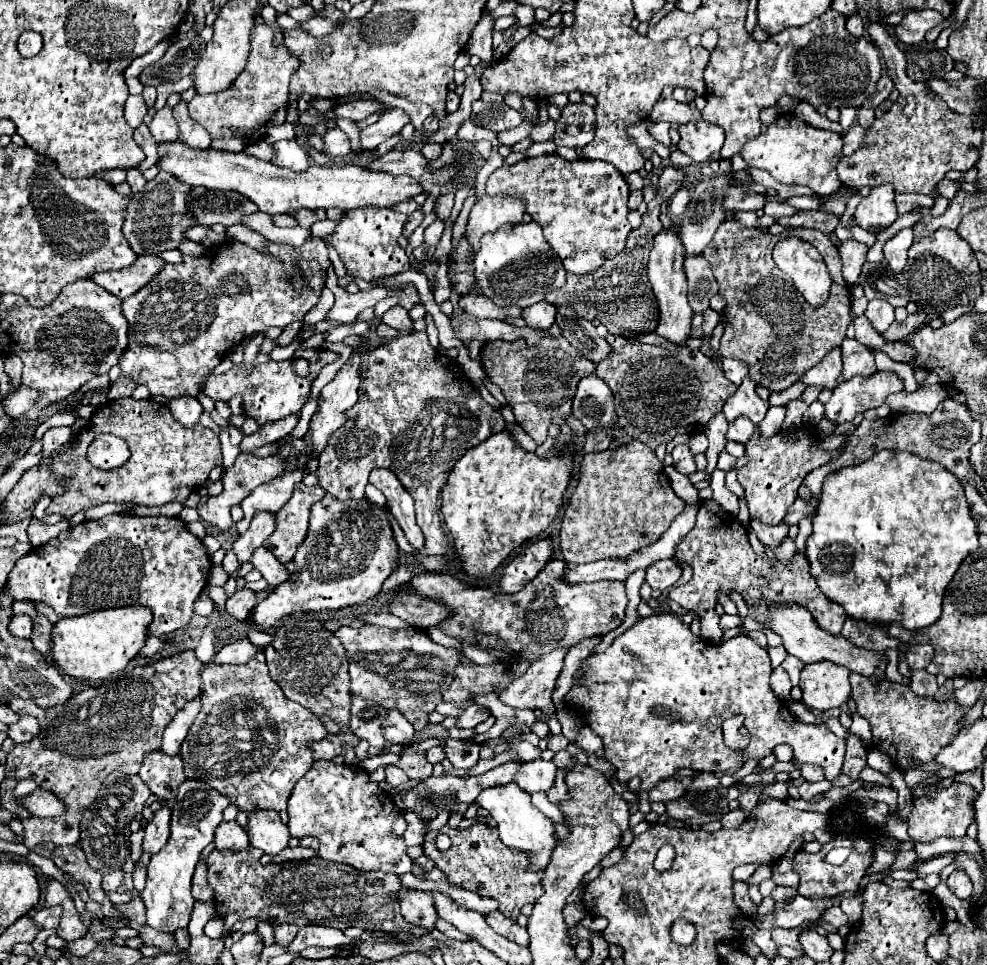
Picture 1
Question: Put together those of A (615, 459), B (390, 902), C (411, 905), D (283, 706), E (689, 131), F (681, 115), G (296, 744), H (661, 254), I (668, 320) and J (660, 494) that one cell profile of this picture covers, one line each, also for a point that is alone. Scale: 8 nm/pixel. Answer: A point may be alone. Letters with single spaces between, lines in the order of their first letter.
A J
B
C
D G
E
F
H I

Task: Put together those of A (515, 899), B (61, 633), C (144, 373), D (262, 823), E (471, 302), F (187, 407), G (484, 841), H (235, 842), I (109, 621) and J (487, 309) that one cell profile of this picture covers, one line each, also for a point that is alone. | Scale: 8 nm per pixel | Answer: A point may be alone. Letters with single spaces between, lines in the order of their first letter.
A G
B I
C
D
E J
F
H

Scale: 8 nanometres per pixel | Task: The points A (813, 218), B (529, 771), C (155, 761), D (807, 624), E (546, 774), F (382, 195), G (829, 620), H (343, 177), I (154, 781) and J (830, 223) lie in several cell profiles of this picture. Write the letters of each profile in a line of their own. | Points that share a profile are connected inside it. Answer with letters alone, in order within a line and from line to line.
A J
B E
C I
D
F H
G

